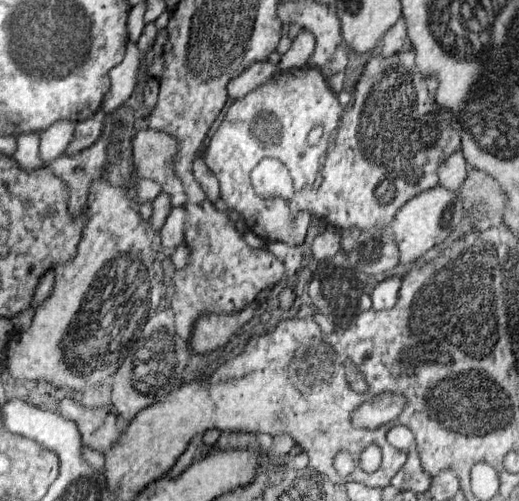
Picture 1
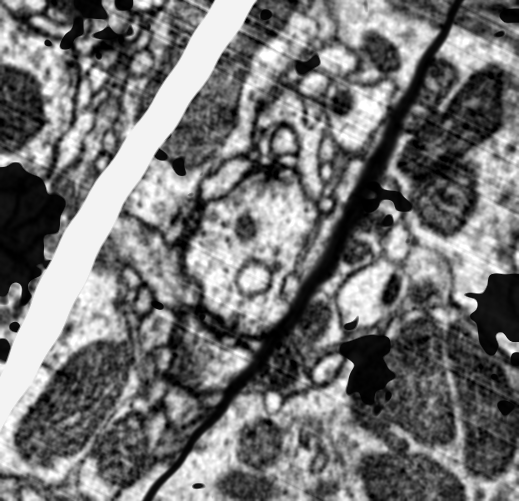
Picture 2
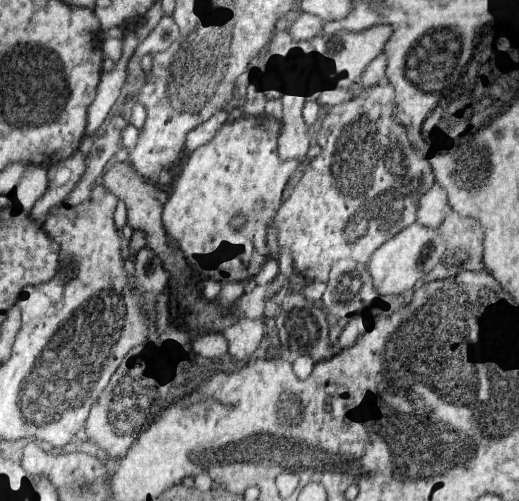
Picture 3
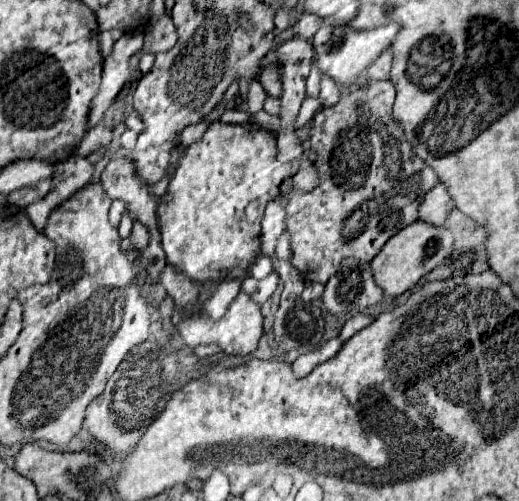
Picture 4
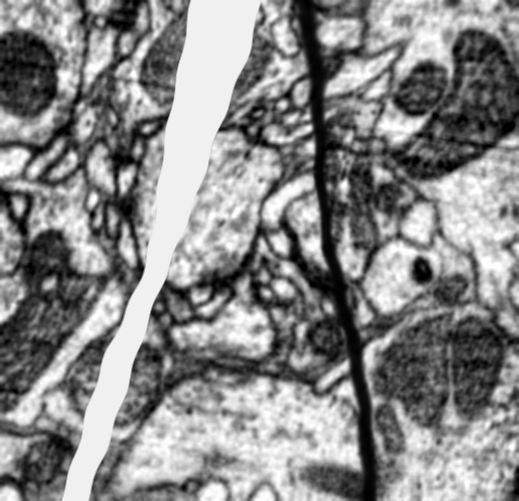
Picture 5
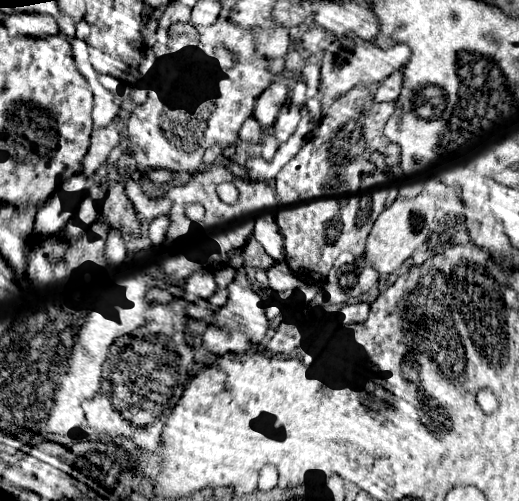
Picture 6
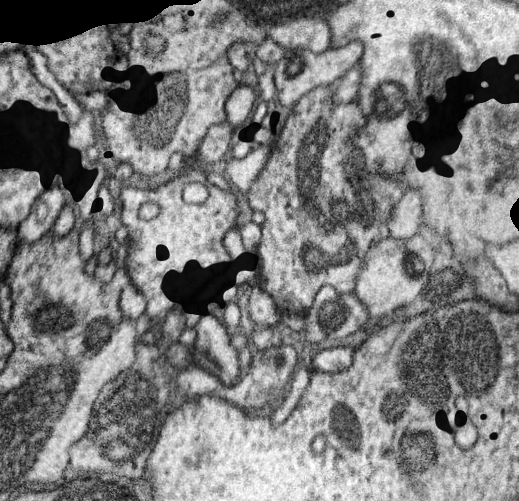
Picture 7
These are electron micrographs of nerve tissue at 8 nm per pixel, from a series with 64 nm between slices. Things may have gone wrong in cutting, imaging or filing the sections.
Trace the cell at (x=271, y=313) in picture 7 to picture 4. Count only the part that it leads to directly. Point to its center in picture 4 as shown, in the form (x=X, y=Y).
(x=267, y=288)

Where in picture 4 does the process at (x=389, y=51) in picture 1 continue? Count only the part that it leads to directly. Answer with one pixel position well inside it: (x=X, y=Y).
(x=379, y=70)

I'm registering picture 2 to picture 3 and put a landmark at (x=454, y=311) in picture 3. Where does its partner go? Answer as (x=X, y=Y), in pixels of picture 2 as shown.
(x=427, y=348)

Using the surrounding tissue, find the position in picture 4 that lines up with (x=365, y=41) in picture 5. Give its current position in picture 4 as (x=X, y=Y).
(x=366, y=11)

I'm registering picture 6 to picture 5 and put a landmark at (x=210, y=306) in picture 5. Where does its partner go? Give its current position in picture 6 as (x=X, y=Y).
(x=222, y=296)

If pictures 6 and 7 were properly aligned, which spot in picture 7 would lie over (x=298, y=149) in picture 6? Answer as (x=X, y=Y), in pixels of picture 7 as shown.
(x=268, y=156)

